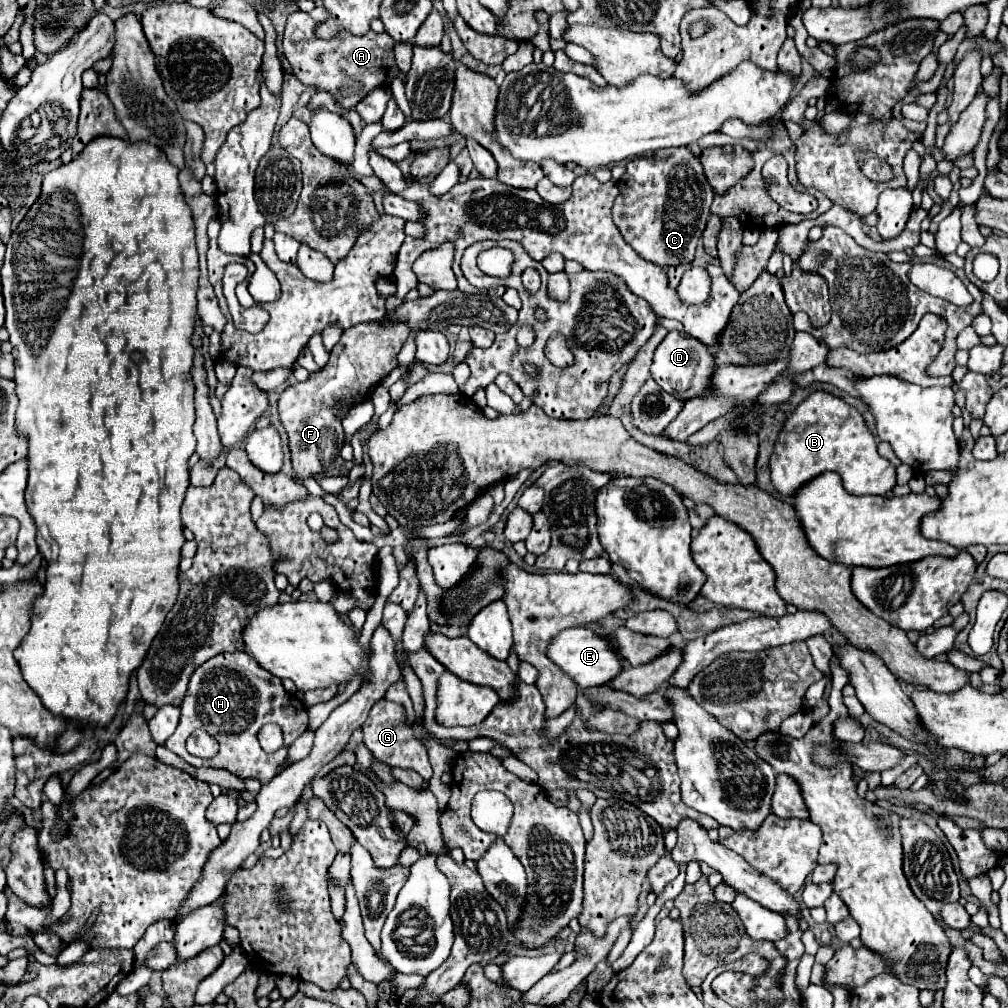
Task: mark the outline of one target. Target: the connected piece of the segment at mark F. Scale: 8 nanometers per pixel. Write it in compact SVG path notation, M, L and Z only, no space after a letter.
M359 323L341 335L321 373L311 373L309 381L297 383L283 391L279 399L279 415L289 433L295 477L311 477L315 473L323 473L333 457L339 457L343 447L343 427L333 413L333 405L339 401L339 397L345 397L345 401L351 403L355 397L371 397L375 385L397 367L397 353L401 351L407 337L409 329L405 323Z

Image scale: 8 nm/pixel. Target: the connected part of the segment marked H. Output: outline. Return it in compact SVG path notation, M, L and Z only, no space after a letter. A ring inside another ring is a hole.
M219 653L203 665L199 665L189 681L185 701L181 705L181 717L175 733L165 747L179 755L193 767L221 767L239 779L259 779L261 785L269 783L287 761L291 743L307 731L307 709L295 695L283 689L283 683L269 671L261 669L247 653ZM277 723L283 729L283 747L275 753L265 753L259 745L257 733L263 725ZM195 729L205 729L219 741L219 755L213 759L197 759L187 753L185 741Z

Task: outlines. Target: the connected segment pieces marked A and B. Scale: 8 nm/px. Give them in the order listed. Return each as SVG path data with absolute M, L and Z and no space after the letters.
M295 11L287 19L283 35L283 53L291 63L295 77L317 91L333 93L333 99L343 109L353 109L365 95L377 87L389 87L395 77L405 83L405 75L399 71L393 59L395 41L387 33L369 31L365 35L337 33L331 39L315 37L317 21L303 11Z
M815 391L785 421L775 453L771 455L771 481L785 497L795 493L825 471L835 471L851 495L887 495L895 487L895 467L877 453L877 443L861 413L843 399Z

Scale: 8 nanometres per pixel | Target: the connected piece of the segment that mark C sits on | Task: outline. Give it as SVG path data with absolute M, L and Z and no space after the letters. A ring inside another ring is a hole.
M687 147L661 149L635 157L617 181L619 195L613 203L613 221L623 239L647 261L659 267L689 265L697 241L709 221L713 189L705 179L699 157Z

